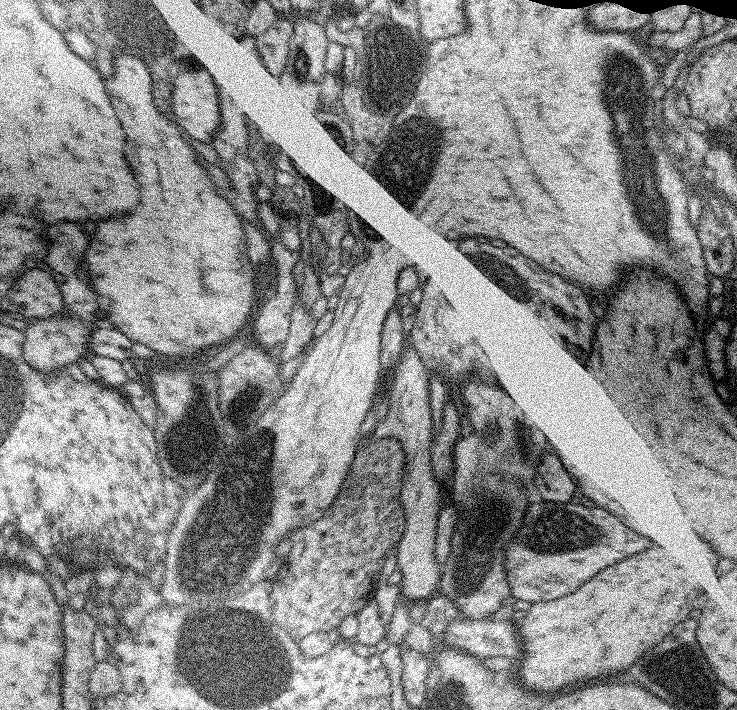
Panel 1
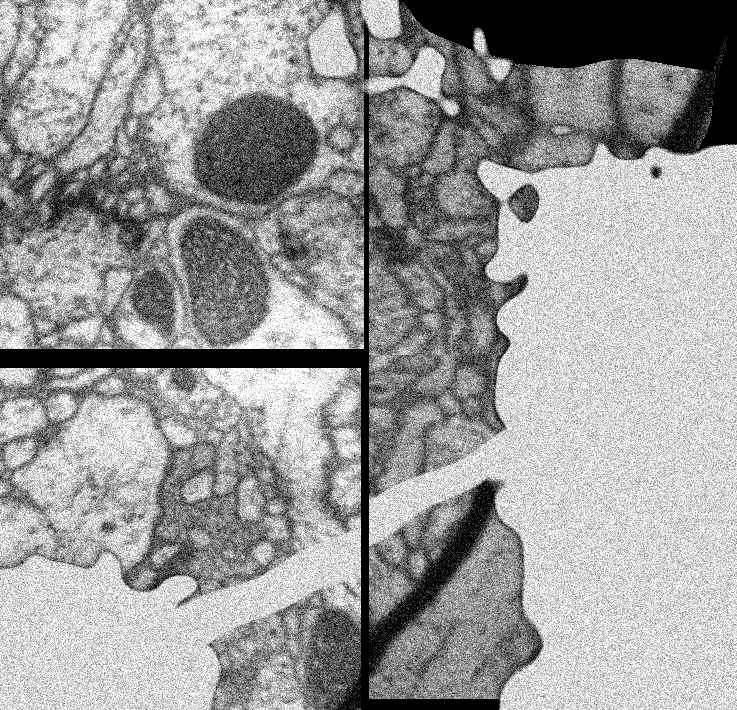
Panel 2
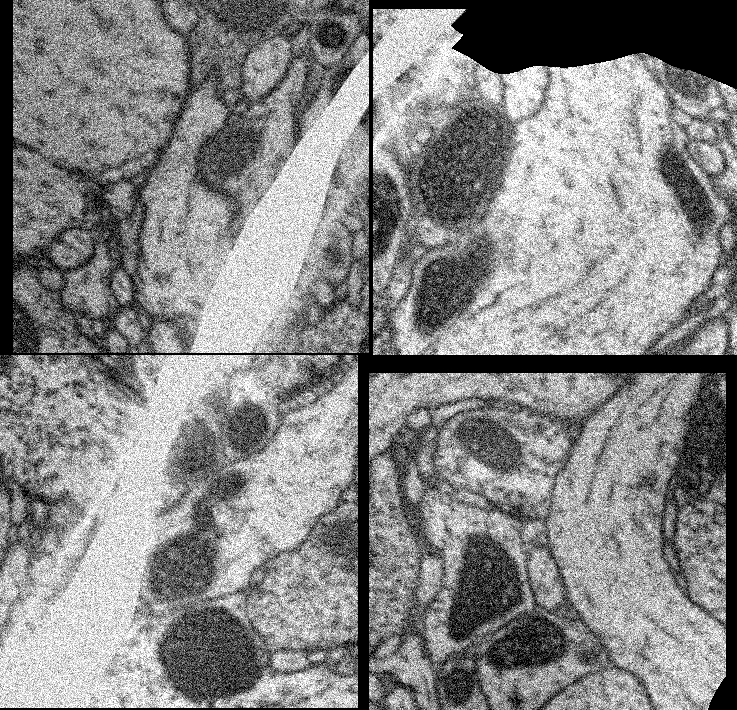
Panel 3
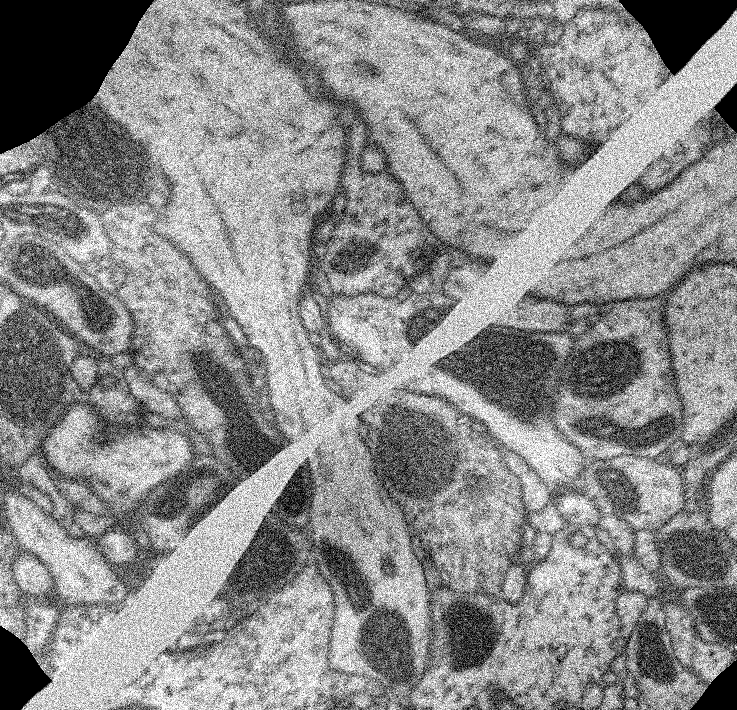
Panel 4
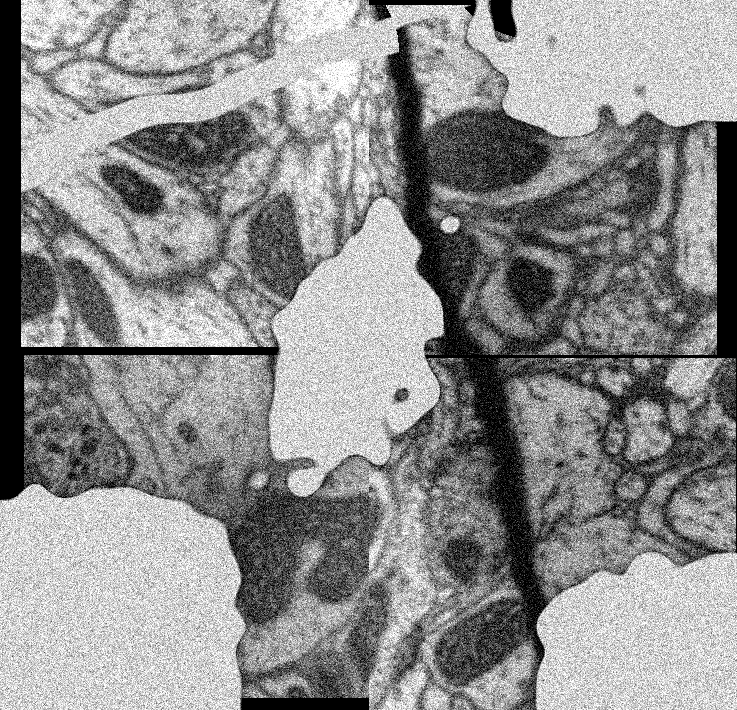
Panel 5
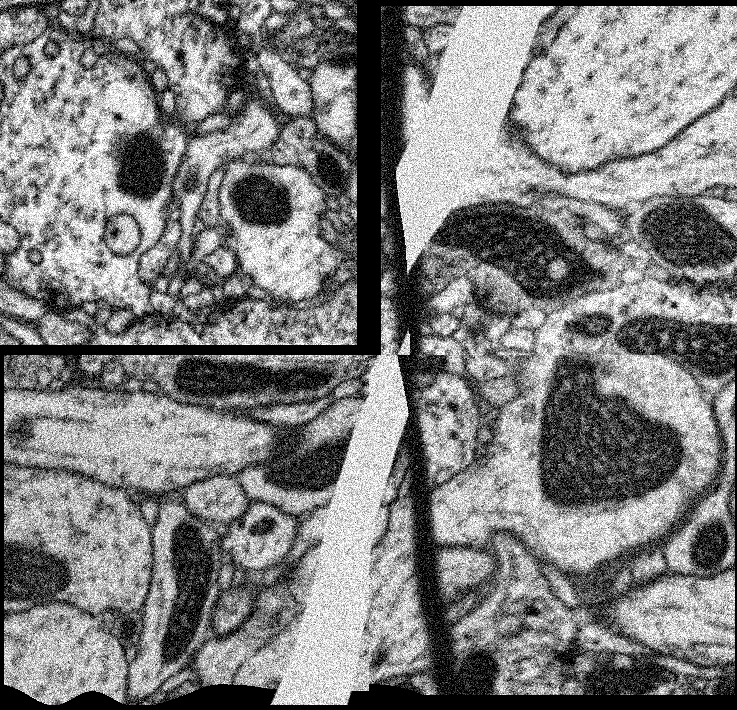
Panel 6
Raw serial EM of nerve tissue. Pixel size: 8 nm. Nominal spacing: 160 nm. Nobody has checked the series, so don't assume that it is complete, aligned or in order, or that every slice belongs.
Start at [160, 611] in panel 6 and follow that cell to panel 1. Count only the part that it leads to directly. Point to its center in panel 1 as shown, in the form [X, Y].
[563, 542]

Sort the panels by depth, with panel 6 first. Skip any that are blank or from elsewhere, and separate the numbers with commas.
6, 5, 2, 1, 3, 4

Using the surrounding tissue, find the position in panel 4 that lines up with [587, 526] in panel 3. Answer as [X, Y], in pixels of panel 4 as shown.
[490, 210]

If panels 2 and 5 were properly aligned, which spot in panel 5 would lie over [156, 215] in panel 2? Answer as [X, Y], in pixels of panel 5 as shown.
[566, 233]

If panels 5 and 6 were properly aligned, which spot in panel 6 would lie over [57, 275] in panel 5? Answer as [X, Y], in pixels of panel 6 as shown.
[383, 669]

